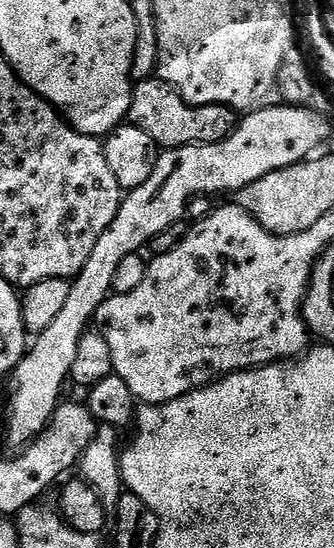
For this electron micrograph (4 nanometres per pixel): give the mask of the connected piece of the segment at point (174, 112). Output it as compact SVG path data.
M160 79L138 81L131 95L128 120L139 131L147 131L162 150L184 145L210 145L227 139L237 127L238 114L226 105L186 105L182 97L167 82Z

